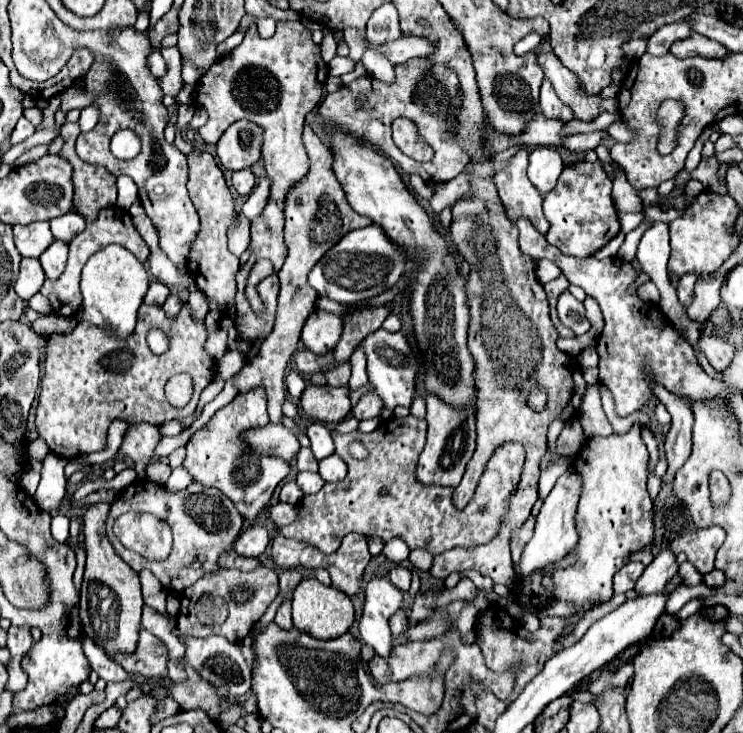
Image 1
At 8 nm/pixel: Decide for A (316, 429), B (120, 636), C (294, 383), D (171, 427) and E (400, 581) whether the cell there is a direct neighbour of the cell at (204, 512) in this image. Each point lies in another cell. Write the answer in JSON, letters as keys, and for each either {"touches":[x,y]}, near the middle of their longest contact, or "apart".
{"A":"apart","B":{"touches":[112,544]},"C":"apart","D":"apart","E":"apart"}

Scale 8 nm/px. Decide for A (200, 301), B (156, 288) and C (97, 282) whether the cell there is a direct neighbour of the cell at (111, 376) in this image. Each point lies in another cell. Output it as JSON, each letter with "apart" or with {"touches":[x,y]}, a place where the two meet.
{"A":{"touches":[191,312]},"B":{"touches":[153,304]},"C":{"touches":[111,335]}}

